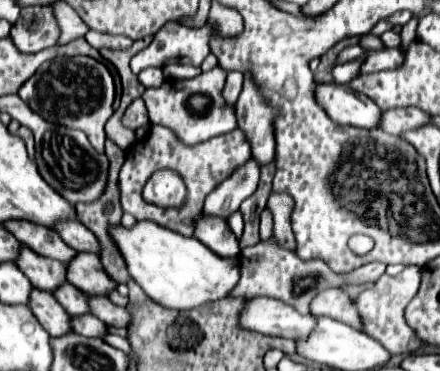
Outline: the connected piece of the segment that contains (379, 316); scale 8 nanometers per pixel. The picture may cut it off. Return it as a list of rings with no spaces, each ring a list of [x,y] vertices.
[[[408,266],[398,276],[388,276],[388,274],[380,276],[380,280],[372,288],[364,290],[356,298],[356,306],[362,316],[366,334],[378,340],[392,354],[410,354],[422,346],[422,342],[414,336],[414,330],[410,330],[410,326],[404,320],[404,308],[418,292],[418,284],[420,284],[420,270],[416,266]]]

